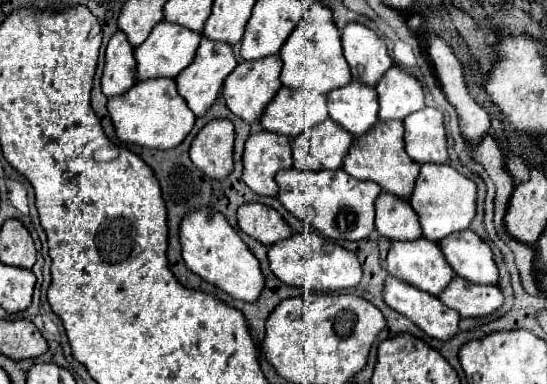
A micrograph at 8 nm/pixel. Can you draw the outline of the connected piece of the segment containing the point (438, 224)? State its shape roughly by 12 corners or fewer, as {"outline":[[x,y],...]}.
{"outline":[[424,164],[408,202],[424,238],[470,226],[476,184]]}

